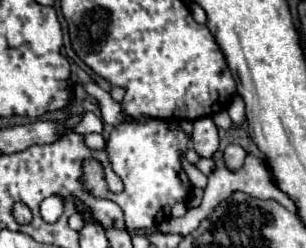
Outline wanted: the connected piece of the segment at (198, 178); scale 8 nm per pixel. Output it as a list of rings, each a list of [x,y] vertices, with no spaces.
[[[185,161],[185,171],[187,171],[187,175],[189,175],[189,181],[191,181],[195,187],[199,187],[199,189],[205,189],[205,187],[207,187],[207,177],[205,177],[197,167],[193,167],[193,165],[189,165],[189,163]]]

